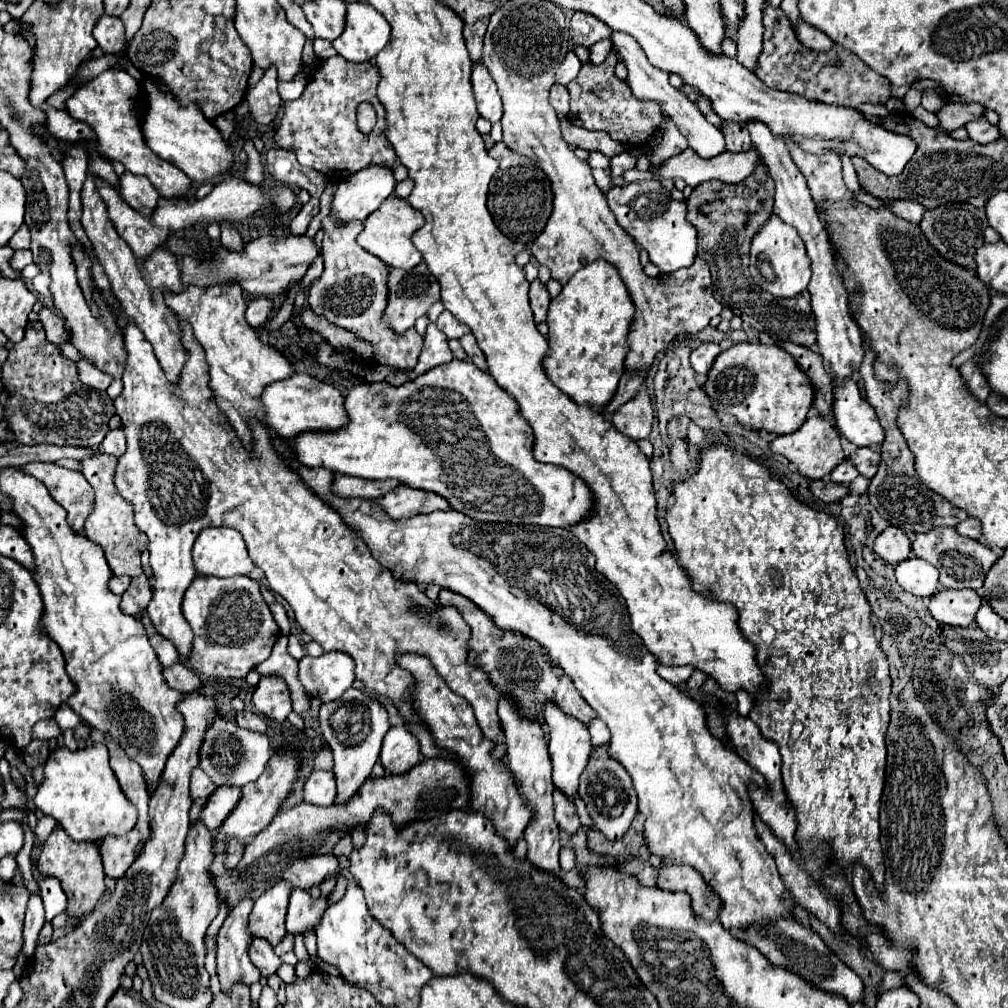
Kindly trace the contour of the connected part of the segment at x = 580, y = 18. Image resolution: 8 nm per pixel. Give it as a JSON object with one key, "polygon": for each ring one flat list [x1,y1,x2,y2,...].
{"polygon":[[575,12,569,24,571,30,571,38,575,46,585,46,591,48,595,42,609,38,611,30,609,26,605,26,605,22,597,22,597,18,593,18,591,14,581,14]]}

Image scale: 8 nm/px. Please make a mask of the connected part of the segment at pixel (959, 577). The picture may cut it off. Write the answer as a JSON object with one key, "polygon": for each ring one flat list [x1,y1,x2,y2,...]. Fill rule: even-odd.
{"polygon":[[951,526,935,528,935,530,925,532,925,534,915,534,915,538,911,542,911,550,917,558,927,560,929,564,933,564,939,570,939,582,941,582,943,588,973,588,973,590,979,590,983,586,983,580,985,580,989,568,999,558,997,552,989,550,989,546,985,546,979,540,961,536]]}

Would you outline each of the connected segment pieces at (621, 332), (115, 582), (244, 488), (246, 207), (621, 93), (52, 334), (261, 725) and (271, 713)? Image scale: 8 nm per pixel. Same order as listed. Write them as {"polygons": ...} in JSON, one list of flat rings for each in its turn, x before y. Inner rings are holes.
{"polygons":[[[595,260,581,268,561,290,557,298,551,300,547,310,547,326,549,326,549,354,543,362,545,372,549,380,559,386,567,396,571,396,577,404,591,404,593,408,603,408,615,394,617,384,623,376,623,362,629,352,629,330,635,320,635,308,633,300,621,280,621,274,617,272,617,266,613,266,607,260]],[[113,576,109,584,111,584,109,588,113,594,123,594,131,586,131,578,129,576]],[[179,320,179,328,181,344,187,352,187,362,177,384,173,384,165,378,165,372,155,358,153,348,145,340,137,324,125,324,123,334,127,360,123,374,123,392,119,398,115,398,115,412,121,416,121,426,127,436,127,450,119,458,115,470,115,486,119,494,123,494,123,498,127,498,135,506,135,524,149,536,149,554,155,582,153,600,147,612,157,632,161,632,177,646,181,662,187,660,193,632,181,614,181,600,191,580,195,578,191,548,203,528,217,524,229,526,243,534,251,560,265,572,269,588,291,604,295,620,303,628,303,632,319,642,325,652,339,650,349,654,355,660,357,680,363,682,369,694,391,700,405,722,423,724,417,710,413,710,413,706,405,700,407,692,415,686,415,680,409,670,399,666,397,654,411,652,427,656,437,674,451,686,451,690,463,696,473,706,483,734,491,742,501,742,503,728,501,720,497,718,497,690,493,688,489,674,485,674,483,668,469,664,467,660,467,642,471,628,465,624,461,614,453,606,441,606,439,600,427,598,425,588,417,582,397,580,391,570,381,566,373,558,365,540,343,522,339,512,325,500,321,502,321,498,307,484,303,484,297,470,293,470,291,464,277,452,269,438,269,430,257,418,249,420,253,448,247,450,243,446,235,430,225,418,221,418,221,410,217,410,217,404,213,402,213,392,209,390,205,378,205,356,201,354,201,346,197,346,193,338,191,324]],[[227,176,223,178,219,184,213,186,213,190,201,198,201,200,187,200,187,198,181,198,181,200,175,200,175,198,163,198,157,202,157,208,153,210,151,218,145,218,143,214,137,214,137,210,133,210,123,198,121,194,107,182,103,182,101,178,95,180,97,184,97,190,101,194,101,198,105,200,107,204,107,210,109,210,109,218,111,222,115,224,115,230,119,232,119,236,131,246,133,254,141,260,147,260,155,248,159,248,167,236,175,230,183,230,187,226,193,226,197,222,231,222,231,220,243,220,247,216,251,216,253,212,257,212,261,206,265,206,269,200,275,202,279,206,281,212,289,210,295,202,295,194,287,188,279,188,279,190,263,190,259,186,253,186,253,184,247,184,245,180,237,178,237,176]],[[611,50,603,64,599,66,583,64,581,74,567,86,571,92,569,122,579,128,587,126,585,130,589,130,589,126,593,126,593,130,603,130,621,144,643,144,651,134,659,130,659,124,663,120,663,110,661,106,657,106,657,102,637,100,633,96,629,84,615,76,617,62,619,62,617,52],[605,126,609,126,609,130]],[[43,308,43,310,39,312,39,322,43,324,43,328,45,328,45,332,47,332,49,342,53,342,55,346,59,346,59,344,67,342,67,334,65,334,65,320,63,320,59,314,55,314,55,312,53,312,53,310,49,310,49,308]],[[241,710,241,712,237,712,235,722,237,722,241,728,265,732,265,720,261,718,261,714,257,714,257,712,253,712,253,710]],[[263,676,253,692,253,706,267,718,275,722,285,722,287,714,293,710,289,688,279,678]]]}

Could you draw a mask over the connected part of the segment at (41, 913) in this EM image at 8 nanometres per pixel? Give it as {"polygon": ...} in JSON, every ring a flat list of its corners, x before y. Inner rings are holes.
{"polygon":[[29,892,29,908,27,908,27,916,25,916,25,944,23,944,23,952,33,958,35,954,35,942,37,942,37,934,45,924,45,910,43,910,43,902,41,896,37,896,35,892]]}

